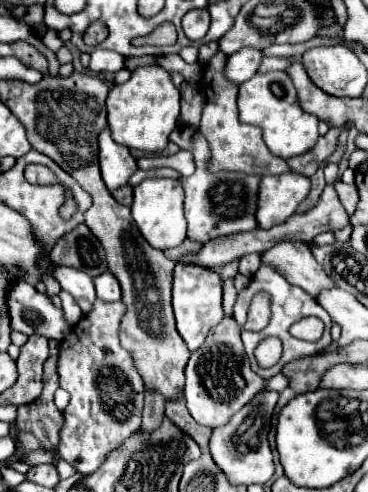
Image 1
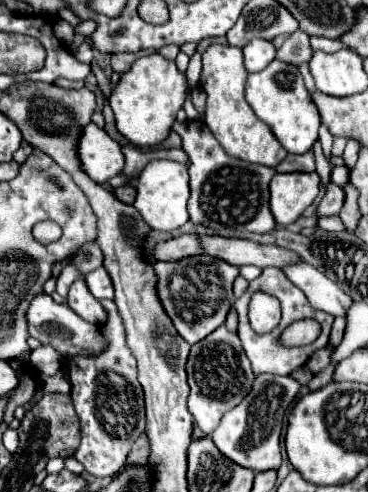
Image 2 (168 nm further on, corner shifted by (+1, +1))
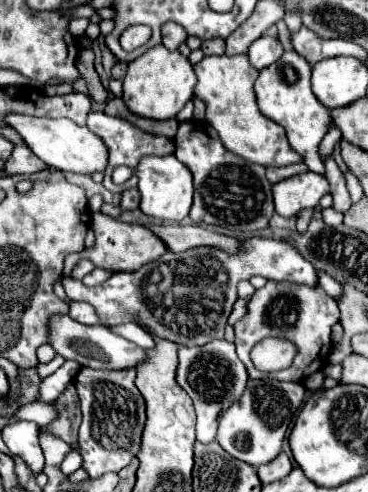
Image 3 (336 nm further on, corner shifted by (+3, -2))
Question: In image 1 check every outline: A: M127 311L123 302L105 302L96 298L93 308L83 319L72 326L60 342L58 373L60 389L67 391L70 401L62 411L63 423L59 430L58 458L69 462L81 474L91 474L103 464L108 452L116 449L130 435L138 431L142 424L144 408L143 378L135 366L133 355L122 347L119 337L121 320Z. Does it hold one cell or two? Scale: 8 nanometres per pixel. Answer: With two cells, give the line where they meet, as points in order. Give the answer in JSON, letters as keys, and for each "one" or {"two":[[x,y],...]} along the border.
{"A":"one"}

